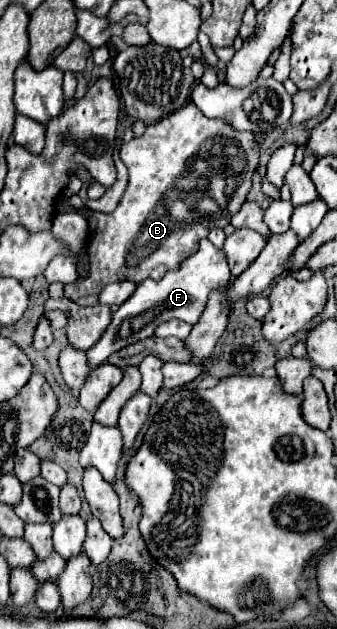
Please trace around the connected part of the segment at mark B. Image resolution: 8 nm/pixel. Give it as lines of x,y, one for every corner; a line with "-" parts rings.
188,102
174,114
160,118
158,122
146,126
140,138
134,138
120,148
120,160
130,172
130,184
124,192
122,202
110,214
94,212
90,218
90,238
88,238
88,276
78,278
64,286
66,298
80,304
92,306
98,302
98,292
116,280
142,282
146,278
160,280
166,272
180,268
180,264
196,252
198,236
196,230
178,222
176,212
170,212
166,202
166,190
172,182
188,168
192,158
200,152
202,144
214,138
232,140
244,154
244,166
240,180
250,180
258,166
260,146
250,132
238,132
224,120
210,120
202,116
196,104

